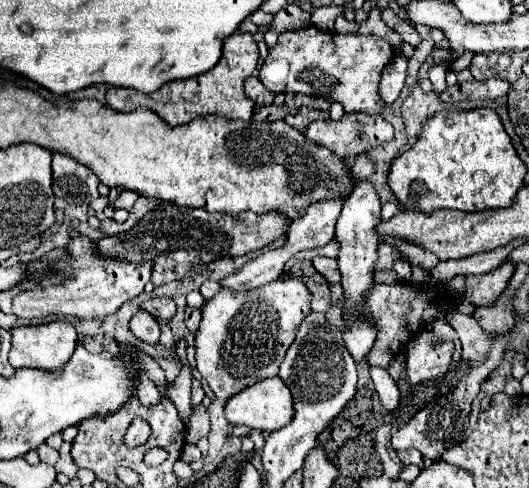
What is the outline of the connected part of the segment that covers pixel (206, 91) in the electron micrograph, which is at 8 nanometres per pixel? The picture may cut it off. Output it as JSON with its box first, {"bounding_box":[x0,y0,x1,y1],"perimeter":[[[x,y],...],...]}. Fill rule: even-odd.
{"bounding_box":[106,31,258,127],"perimeter":[[[236,31],[228,39],[224,39],[222,59],[216,63],[214,69],[206,71],[204,75],[168,81],[154,93],[142,93],[142,91],[126,89],[126,87],[110,87],[106,91],[106,103],[108,103],[108,107],[112,107],[118,113],[130,113],[140,107],[152,109],[170,127],[178,127],[178,125],[190,123],[196,117],[206,117],[206,115],[250,121],[252,111],[254,111],[254,101],[248,99],[244,93],[244,79],[254,73],[256,63],[258,63],[256,41],[252,39],[250,33]]]}

